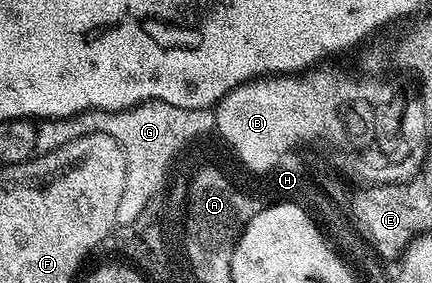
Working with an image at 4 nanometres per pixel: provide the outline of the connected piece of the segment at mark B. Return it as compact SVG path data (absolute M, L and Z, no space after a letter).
M322 64L305 71L301 76L267 76L243 82L232 92L225 94L213 107L217 120L221 123L222 133L238 147L238 153L252 167L263 170L274 163L279 154L287 147L294 146L303 139L332 133L336 121L336 107L339 106L344 89L344 70L338 64Z

